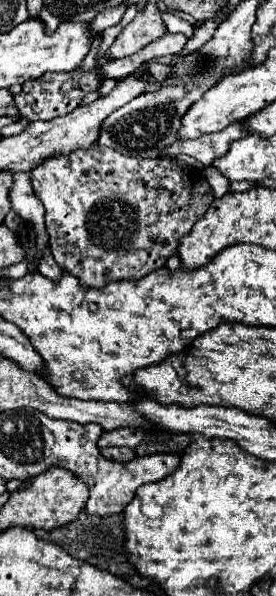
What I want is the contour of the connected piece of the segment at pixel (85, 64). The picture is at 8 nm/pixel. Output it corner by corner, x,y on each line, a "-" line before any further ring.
100,35
100,37
98,37
98,39
94,41
94,45
92,45
92,49
90,50
90,53
88,53
88,55
85,57
84,61
82,62
81,69
83,72
89,72
95,66
94,58
96,57
97,51
102,41
103,41
103,35

